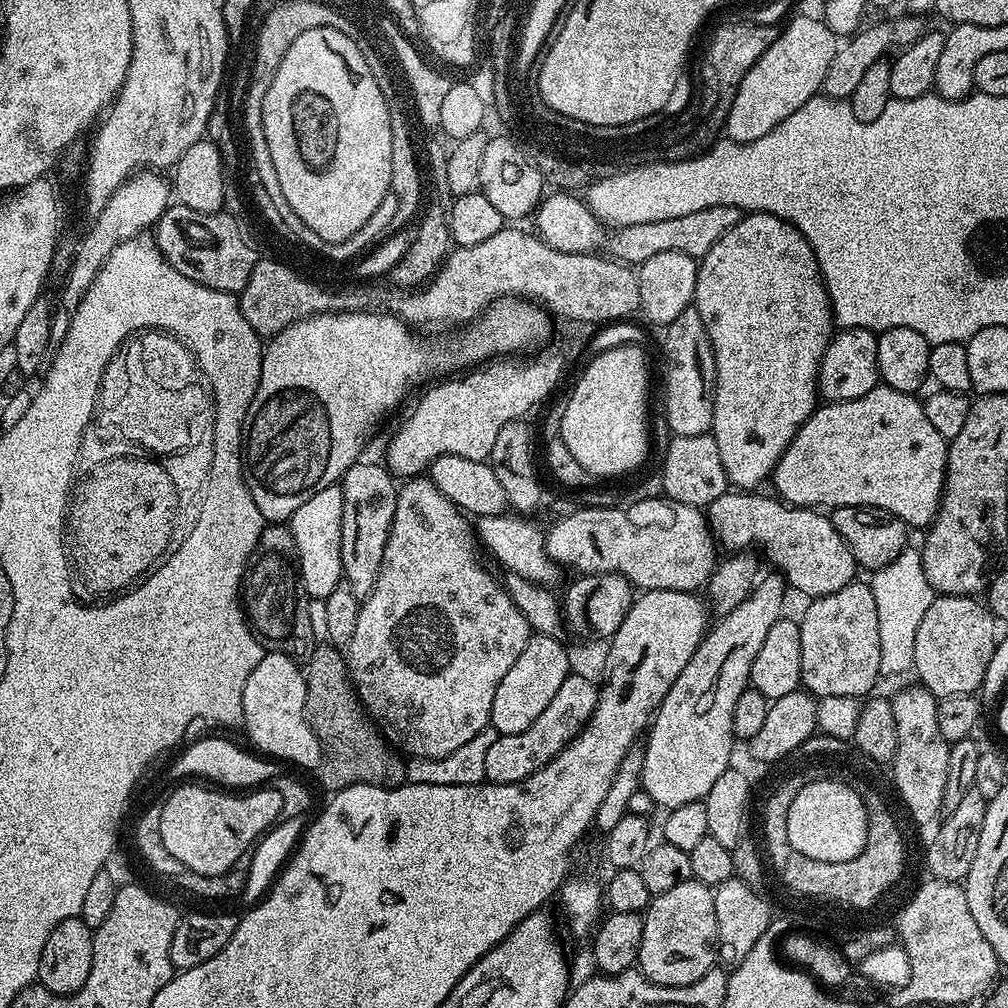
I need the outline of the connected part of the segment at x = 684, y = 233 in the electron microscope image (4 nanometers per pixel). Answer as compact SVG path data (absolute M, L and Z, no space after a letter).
M710 206L710 210L694 210L694 214L682 214L682 218L662 218L662 222L638 222L638 226L617 228L612 235L612 252L615 259L629 265L639 266L654 254L677 252L702 258L726 234L738 226L742 212L734 206Z

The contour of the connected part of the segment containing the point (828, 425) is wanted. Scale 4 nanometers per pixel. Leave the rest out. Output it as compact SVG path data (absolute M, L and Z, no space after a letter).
M877 386L858 398L850 398L848 401L824 402L810 414L810 418L798 430L798 434L790 442L790 446L782 454L782 458L776 463L770 477L770 484L776 487L775 495L783 500L785 505L797 508L814 508L817 510L831 510L833 508L881 508L890 514L894 514L908 525L909 529L927 529L940 509L940 497L944 494L944 473L948 470L948 445L938 430L926 419L926 410L923 403L913 393L899 392L887 386Z

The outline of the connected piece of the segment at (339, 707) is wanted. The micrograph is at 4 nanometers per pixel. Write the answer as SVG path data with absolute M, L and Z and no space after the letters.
M325 642L313 650L303 665L306 682L304 716L322 749L318 773L331 790L365 784L379 788L399 788L407 781L401 753L384 739L384 733L370 719L348 677L348 662L339 647Z

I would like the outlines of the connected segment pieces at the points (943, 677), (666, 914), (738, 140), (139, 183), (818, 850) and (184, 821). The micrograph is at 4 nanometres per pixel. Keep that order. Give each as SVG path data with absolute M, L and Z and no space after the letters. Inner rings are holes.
M937 595L926 610L914 641L912 668L919 683L937 698L981 691L986 666L997 646L998 621L979 599Z
M691 879L666 890L666 894L658 894L652 898L643 913L644 929L638 961L639 971L650 982L662 986L686 986L698 982L698 978L702 978L702 974L706 974L717 963L718 945L712 893L713 889L709 885L703 884L701 880Z
M796 16L783 25L778 39L754 66L750 66L750 74L742 78L742 86L734 92L734 102L728 105L728 114L726 123L728 123L727 139L732 140L735 144L749 144L754 142L754 138L762 138L762 134L770 134L778 122L786 122L798 106L810 102L810 98L817 95L824 87L826 70L830 70L830 62L834 62L834 54L838 47L838 38L824 24L823 19L812 16Z
M140 170L125 180L123 186L102 206L102 210L95 213L88 233L74 244L72 259L67 265L68 277L64 280L64 289L60 292L60 304L55 305L52 321L50 322L50 345L58 346L62 338L66 338L66 330L70 330L70 322L74 318L74 310L82 302L86 290L94 282L98 270L110 258L110 254L122 242L147 233L162 218L162 214L170 206L170 184L164 180L159 171ZM169 196L169 200L168 200Z
M817 778L801 783L794 802L790 802L790 814L786 818L786 834L791 851L806 854L823 864L846 862L857 856L866 846L867 814L862 798L842 782Z
M184 782L179 785L181 788L172 788L169 791L165 805L162 806L162 842L166 842L166 850L170 850L174 858L178 858L181 869L188 871L189 868L189 873L195 875L218 875L230 870L242 852L251 849L260 837L280 820L282 799L278 790L271 786L260 786L247 794L233 794L231 791L217 790L212 786L199 788L198 785L200 784L196 782Z

